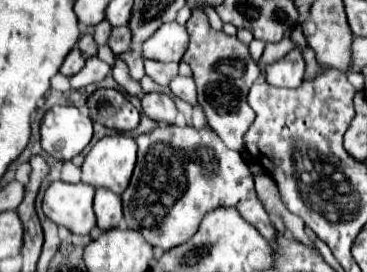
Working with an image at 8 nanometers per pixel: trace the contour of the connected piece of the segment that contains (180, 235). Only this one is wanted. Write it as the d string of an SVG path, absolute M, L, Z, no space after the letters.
M164 125L136 137L138 163L128 189L122 193L124 219L130 229L146 235L150 245L164 251L188 241L206 211L216 207L236 207L264 237L274 243L274 229L264 205L256 199L254 177L242 155L228 149L210 129Z

